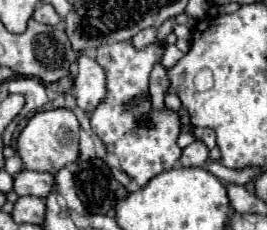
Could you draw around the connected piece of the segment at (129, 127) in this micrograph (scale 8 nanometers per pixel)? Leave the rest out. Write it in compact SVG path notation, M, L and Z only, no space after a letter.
M112 43L98 49L96 61L106 69L106 101L100 103L94 113L90 115L90 123L94 133L104 141L108 153L114 153L120 161L122 171L134 179L140 187L144 187L152 177L156 177L162 171L172 169L182 149L178 147L176 139L180 135L180 123L178 117L168 111L154 111L150 105L150 99L142 101L136 107L126 107L124 101L132 99L134 95L148 93L148 77L152 71L152 65L162 57L164 49L150 45L146 49L134 49L132 43Z

